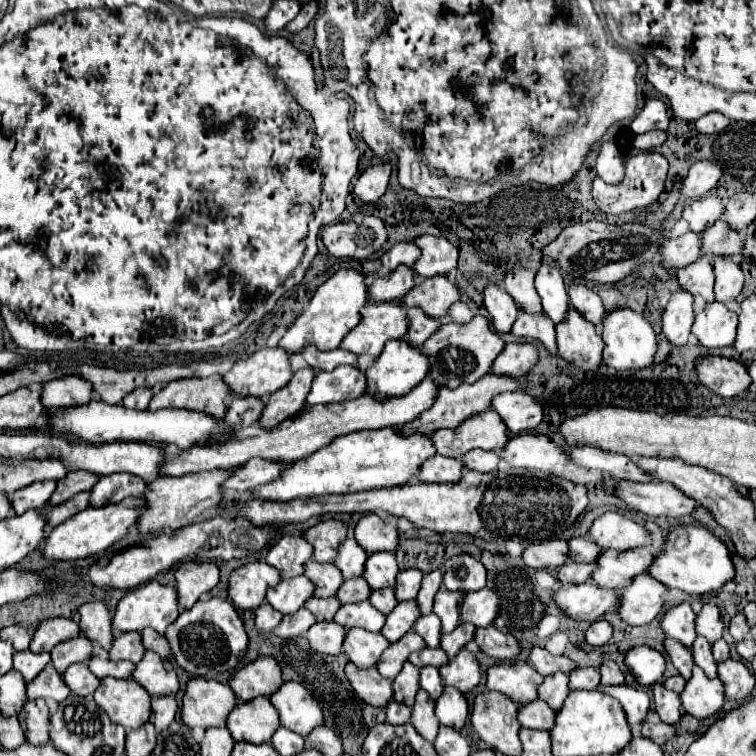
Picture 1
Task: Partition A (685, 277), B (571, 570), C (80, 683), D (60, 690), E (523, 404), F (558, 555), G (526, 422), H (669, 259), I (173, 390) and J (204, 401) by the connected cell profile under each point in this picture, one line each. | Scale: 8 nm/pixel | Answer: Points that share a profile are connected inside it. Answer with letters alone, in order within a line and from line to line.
A
B
C
D
E G
F
H
I J

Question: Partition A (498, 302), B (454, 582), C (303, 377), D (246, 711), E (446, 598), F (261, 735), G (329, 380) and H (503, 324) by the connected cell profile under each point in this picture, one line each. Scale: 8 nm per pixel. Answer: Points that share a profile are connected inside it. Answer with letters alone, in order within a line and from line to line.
A H
B
C
D F
E
G

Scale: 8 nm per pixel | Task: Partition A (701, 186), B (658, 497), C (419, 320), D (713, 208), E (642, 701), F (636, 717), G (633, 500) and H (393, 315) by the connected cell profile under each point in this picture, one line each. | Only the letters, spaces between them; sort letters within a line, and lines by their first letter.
A
B G
C
D
E F
H

